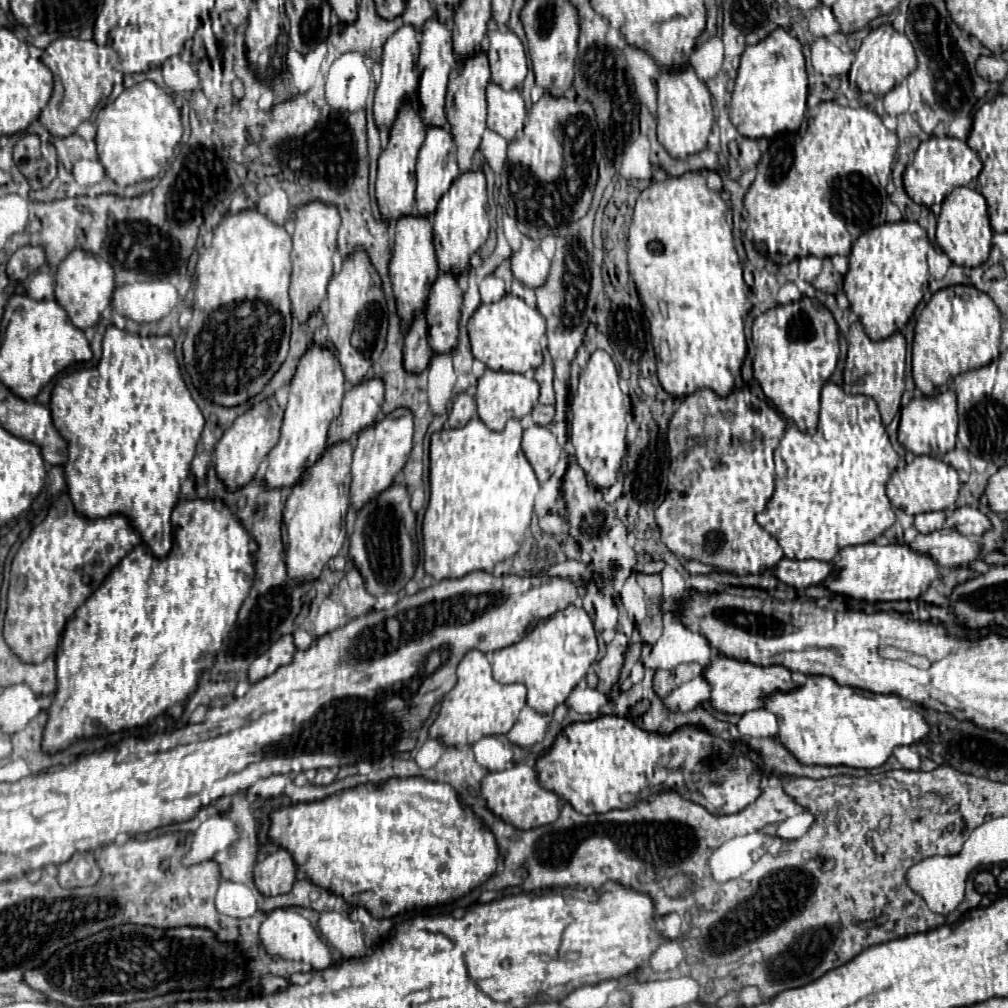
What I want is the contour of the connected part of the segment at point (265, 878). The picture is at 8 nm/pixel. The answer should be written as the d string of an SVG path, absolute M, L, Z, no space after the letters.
M282 848L254 866L254 884L262 896L278 896L290 892L296 876L296 864L292 856Z

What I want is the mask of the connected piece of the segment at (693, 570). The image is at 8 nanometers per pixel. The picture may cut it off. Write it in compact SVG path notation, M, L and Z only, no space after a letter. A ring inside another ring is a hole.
M694 560L684 561L683 566L690 574L712 574L712 572L718 572L716 568Z

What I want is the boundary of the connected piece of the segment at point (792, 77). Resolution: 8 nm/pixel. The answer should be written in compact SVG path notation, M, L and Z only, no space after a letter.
M776 28L768 38L744 50L730 102L730 120L746 138L770 138L778 132L796 132L806 114L806 94L808 78L802 44L784 28Z

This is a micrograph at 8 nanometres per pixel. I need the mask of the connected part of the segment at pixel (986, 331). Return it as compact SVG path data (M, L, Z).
M948 286L938 290L916 322L912 344L912 374L916 388L932 396L936 392L934 388L962 372L990 364L1000 353L1000 310L992 298L972 286Z

